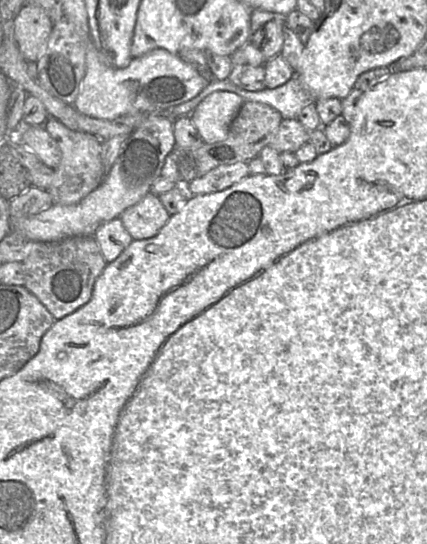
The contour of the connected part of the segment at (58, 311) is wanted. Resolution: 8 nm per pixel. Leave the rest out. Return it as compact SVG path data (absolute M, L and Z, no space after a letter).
M76 236L51 242L29 241L28 255L22 264L24 287L37 297L55 320L59 320L90 300L94 284L107 262L93 236Z

